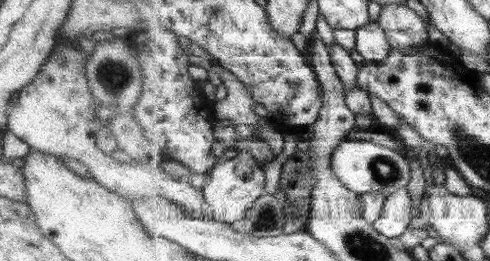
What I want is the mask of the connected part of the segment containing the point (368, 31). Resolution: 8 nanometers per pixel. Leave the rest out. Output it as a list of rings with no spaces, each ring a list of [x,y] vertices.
[[[370,22],[357,32],[357,50],[366,61],[382,62],[390,58],[393,46],[388,34],[378,22]]]

